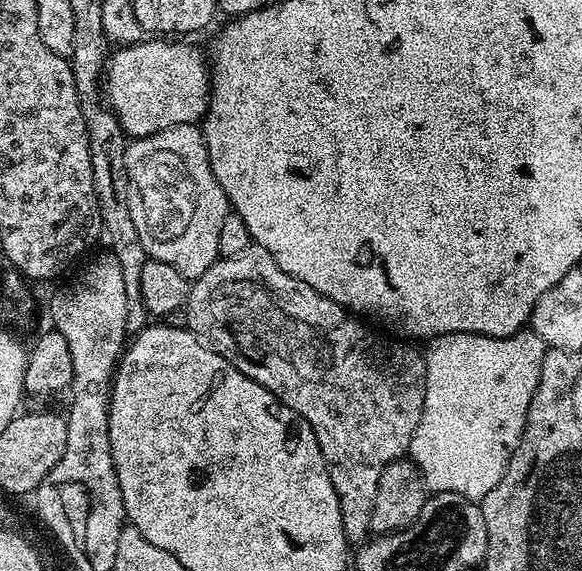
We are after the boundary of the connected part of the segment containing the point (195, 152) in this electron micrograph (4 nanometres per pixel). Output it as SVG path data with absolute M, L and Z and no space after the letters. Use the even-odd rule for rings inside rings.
M180 124L164 128L147 138L133 139L127 145L124 164L130 185L132 220L136 224L136 232L140 232L140 244L144 244L147 255L164 264L172 264L172 268L188 280L199 278L220 257L220 228L224 228L226 215L232 210L224 188L220 188L210 167L201 129L197 125Z

